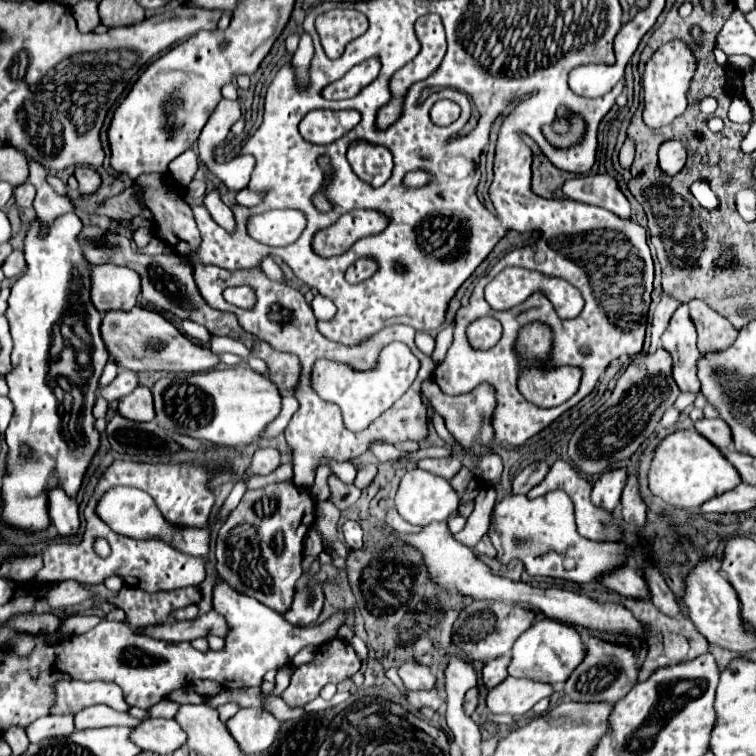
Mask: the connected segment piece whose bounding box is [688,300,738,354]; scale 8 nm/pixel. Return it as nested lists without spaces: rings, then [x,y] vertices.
[[[690,300],[688,308],[690,308],[690,320],[694,320],[698,332],[698,350],[702,354],[724,350],[738,336],[738,330],[724,316],[710,310],[706,302]]]

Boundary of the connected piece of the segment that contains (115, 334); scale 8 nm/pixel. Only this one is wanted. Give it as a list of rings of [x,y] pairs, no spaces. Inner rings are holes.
[[[134,306],[128,312],[104,312],[100,332],[114,364],[120,368],[128,368],[132,372],[204,372],[218,366],[218,356],[212,354],[210,348],[194,344],[154,310]]]

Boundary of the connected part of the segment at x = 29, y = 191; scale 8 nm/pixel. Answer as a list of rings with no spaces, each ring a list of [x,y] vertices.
[[[30,182],[14,188],[14,200],[16,200],[16,204],[18,204],[20,208],[32,208],[34,196],[36,196],[36,188],[34,188]]]

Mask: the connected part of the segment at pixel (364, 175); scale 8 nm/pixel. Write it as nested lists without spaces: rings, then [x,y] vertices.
[[[354,140],[348,146],[348,162],[356,176],[374,188],[382,186],[392,176],[392,154],[380,144],[370,144],[366,140]]]

